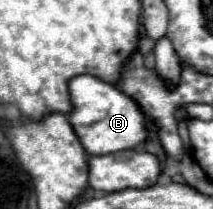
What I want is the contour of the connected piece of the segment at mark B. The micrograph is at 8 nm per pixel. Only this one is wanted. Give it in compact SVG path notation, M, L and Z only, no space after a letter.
M79 75L69 81L73 111L71 125L89 155L109 155L125 149L137 149L147 139L145 113L135 99L125 95L119 87L105 83L93 75Z

